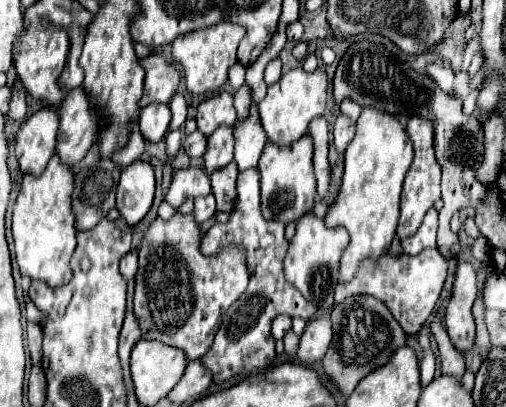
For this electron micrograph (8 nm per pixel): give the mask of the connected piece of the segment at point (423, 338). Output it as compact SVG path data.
M419 335L419 347L423 351L423 357L421 357L421 385L429 385L429 381L433 379L435 375L435 355L433 355L433 349L429 347L429 337L427 335Z

